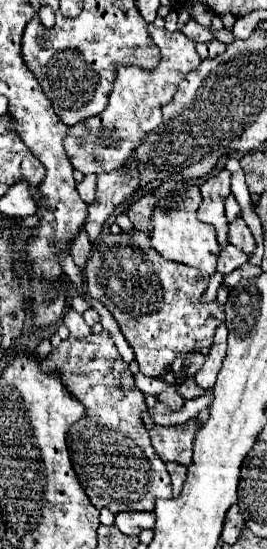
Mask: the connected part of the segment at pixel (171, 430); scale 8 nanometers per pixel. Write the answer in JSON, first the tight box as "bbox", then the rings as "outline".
{"bbox":[151,419,203,465],"outline":[[[193,419],[177,427],[155,427],[151,431],[151,443],[157,455],[165,463],[173,461],[177,465],[187,465],[191,461],[193,441],[201,425],[203,423],[199,419]]]}

